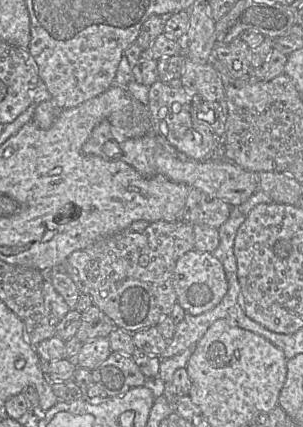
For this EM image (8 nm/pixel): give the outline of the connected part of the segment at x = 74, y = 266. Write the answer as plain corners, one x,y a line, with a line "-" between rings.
178,220
156,221
141,232
117,232
92,245
72,252
62,263
63,270
80,293
88,294
93,304
116,325
131,334
157,326
170,316
177,302
173,272
177,260
194,250
193,225

